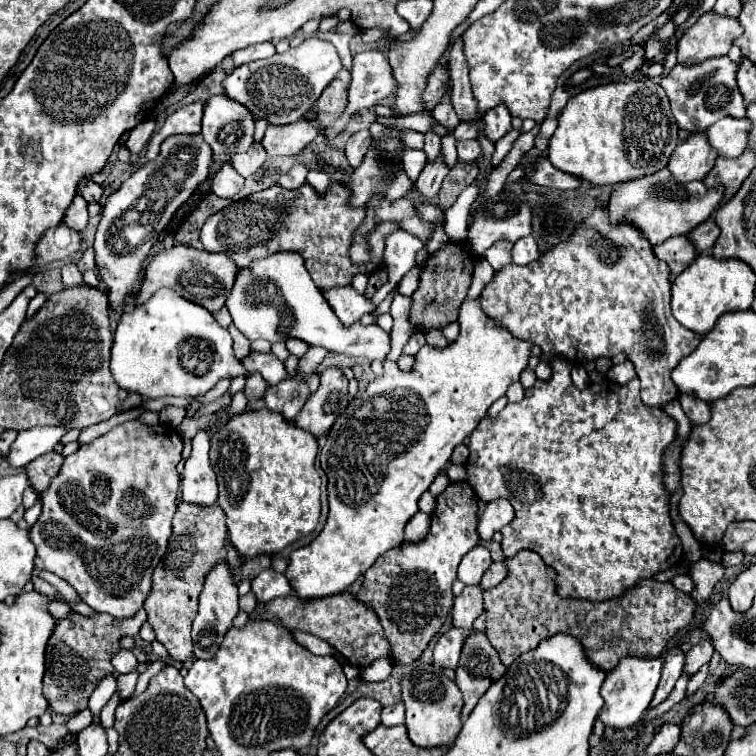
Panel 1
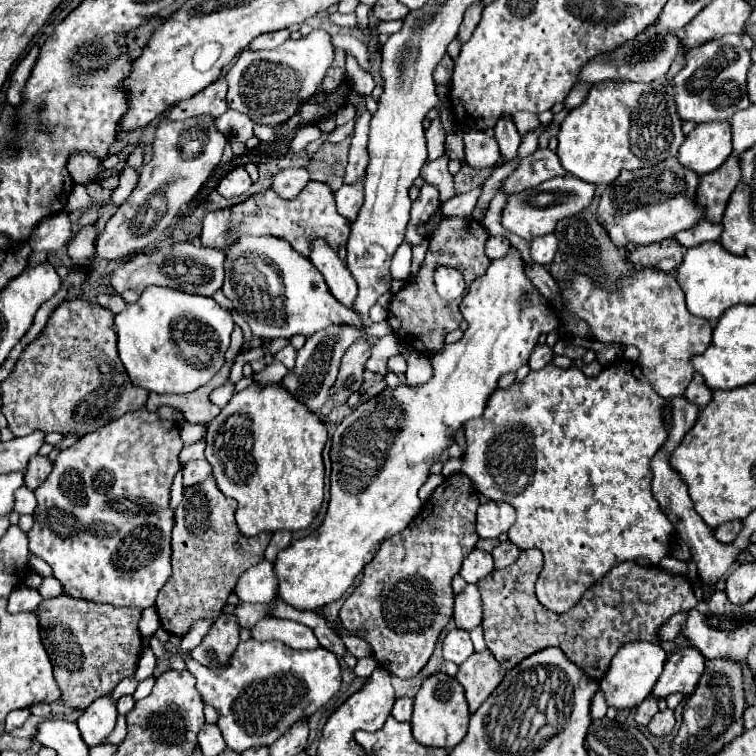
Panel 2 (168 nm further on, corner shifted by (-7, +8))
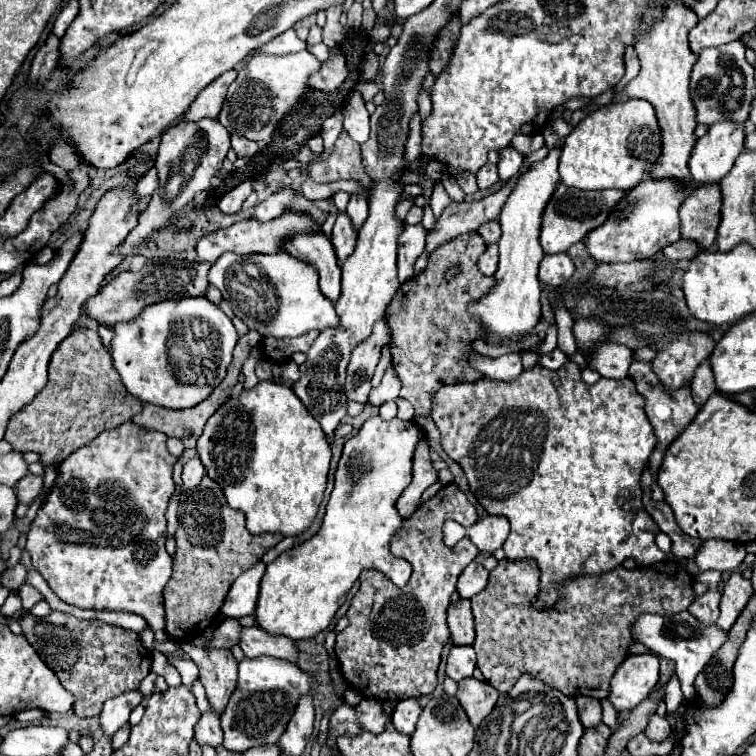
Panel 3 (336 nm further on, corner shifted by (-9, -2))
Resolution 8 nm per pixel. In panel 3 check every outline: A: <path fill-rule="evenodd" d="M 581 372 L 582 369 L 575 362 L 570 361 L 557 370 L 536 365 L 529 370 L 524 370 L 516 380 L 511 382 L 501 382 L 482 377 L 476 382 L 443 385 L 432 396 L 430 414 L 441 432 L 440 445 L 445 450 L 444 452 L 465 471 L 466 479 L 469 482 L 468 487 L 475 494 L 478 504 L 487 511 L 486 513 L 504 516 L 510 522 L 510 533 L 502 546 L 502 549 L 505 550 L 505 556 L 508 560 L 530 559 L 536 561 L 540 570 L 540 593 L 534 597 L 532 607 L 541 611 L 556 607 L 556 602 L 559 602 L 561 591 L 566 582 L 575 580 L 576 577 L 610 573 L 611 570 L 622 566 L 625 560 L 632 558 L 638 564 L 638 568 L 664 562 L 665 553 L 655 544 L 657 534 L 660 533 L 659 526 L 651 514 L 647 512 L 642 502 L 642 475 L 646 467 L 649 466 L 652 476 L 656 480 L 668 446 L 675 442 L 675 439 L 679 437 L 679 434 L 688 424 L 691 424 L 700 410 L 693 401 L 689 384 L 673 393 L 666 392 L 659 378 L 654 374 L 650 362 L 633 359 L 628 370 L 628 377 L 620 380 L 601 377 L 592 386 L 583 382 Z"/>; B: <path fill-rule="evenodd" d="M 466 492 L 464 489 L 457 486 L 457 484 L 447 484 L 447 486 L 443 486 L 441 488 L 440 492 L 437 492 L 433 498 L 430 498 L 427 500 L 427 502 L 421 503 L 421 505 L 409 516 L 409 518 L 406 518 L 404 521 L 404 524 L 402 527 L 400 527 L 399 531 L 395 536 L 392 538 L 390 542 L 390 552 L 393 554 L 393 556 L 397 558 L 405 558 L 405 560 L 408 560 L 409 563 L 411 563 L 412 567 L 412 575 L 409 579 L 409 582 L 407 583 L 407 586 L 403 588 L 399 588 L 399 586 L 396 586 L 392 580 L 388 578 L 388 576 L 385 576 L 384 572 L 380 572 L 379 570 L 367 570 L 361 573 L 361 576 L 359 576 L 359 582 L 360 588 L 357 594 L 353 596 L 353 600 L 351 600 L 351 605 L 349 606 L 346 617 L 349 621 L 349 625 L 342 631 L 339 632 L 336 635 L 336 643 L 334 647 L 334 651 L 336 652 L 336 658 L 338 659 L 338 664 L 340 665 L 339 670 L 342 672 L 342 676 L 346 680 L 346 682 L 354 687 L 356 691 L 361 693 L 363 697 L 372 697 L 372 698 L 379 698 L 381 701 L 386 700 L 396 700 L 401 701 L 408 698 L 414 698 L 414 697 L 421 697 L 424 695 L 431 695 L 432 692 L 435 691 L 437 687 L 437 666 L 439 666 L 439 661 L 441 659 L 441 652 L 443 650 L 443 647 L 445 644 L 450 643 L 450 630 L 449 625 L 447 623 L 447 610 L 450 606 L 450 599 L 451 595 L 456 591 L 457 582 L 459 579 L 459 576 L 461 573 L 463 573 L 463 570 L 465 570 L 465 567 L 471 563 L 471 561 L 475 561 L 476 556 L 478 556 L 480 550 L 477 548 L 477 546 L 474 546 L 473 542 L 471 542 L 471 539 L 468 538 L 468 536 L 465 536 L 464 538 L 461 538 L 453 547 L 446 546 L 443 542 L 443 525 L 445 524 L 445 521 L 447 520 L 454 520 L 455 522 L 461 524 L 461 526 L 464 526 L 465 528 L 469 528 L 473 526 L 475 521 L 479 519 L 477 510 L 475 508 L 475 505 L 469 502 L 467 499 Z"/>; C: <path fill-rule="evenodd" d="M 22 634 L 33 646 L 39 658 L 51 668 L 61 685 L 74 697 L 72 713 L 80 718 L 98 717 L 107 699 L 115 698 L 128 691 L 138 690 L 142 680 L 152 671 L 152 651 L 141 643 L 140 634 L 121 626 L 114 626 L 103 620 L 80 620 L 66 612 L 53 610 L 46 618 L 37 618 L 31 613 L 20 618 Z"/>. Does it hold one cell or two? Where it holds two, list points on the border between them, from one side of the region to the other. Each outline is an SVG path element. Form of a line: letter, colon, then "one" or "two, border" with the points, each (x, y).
A: two, border (628, 377), (645, 400), (645, 415), (655, 436), (655, 444), (647, 462), (649, 465)
B: one
C: one

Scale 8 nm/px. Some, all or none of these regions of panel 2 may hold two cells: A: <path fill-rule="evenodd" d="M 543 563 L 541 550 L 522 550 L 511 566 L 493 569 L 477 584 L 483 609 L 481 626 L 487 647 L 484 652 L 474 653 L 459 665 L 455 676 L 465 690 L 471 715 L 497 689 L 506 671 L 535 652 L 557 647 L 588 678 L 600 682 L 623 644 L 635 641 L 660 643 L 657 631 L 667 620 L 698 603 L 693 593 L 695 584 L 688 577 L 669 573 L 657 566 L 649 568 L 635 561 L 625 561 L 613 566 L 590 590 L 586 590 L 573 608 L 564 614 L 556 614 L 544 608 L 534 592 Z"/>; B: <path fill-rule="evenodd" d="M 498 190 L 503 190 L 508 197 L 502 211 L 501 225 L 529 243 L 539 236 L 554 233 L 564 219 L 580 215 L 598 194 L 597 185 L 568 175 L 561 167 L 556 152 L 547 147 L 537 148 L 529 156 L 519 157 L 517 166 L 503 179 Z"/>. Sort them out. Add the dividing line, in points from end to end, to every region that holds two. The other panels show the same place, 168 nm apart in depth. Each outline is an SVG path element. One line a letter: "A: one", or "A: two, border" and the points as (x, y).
A: two, border (486, 648), (496, 660), (506, 670)
B: two, border (567, 174), (553, 176), (537, 186), (507, 196)

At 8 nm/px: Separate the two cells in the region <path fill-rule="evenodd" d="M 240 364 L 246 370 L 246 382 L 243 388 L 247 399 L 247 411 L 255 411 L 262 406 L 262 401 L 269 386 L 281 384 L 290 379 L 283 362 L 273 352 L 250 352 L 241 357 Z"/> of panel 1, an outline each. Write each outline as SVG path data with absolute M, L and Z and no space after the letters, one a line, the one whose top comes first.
M250 352L244 357L241 357L240 364L244 366L247 375L254 375L259 373L262 379L266 381L269 386L281 384L283 380L290 379L283 362L281 362L273 352Z
M259 373L246 377L243 392L247 399L247 411L255 411L262 406L262 401L268 388L269 384L262 379L262 375L259 375Z

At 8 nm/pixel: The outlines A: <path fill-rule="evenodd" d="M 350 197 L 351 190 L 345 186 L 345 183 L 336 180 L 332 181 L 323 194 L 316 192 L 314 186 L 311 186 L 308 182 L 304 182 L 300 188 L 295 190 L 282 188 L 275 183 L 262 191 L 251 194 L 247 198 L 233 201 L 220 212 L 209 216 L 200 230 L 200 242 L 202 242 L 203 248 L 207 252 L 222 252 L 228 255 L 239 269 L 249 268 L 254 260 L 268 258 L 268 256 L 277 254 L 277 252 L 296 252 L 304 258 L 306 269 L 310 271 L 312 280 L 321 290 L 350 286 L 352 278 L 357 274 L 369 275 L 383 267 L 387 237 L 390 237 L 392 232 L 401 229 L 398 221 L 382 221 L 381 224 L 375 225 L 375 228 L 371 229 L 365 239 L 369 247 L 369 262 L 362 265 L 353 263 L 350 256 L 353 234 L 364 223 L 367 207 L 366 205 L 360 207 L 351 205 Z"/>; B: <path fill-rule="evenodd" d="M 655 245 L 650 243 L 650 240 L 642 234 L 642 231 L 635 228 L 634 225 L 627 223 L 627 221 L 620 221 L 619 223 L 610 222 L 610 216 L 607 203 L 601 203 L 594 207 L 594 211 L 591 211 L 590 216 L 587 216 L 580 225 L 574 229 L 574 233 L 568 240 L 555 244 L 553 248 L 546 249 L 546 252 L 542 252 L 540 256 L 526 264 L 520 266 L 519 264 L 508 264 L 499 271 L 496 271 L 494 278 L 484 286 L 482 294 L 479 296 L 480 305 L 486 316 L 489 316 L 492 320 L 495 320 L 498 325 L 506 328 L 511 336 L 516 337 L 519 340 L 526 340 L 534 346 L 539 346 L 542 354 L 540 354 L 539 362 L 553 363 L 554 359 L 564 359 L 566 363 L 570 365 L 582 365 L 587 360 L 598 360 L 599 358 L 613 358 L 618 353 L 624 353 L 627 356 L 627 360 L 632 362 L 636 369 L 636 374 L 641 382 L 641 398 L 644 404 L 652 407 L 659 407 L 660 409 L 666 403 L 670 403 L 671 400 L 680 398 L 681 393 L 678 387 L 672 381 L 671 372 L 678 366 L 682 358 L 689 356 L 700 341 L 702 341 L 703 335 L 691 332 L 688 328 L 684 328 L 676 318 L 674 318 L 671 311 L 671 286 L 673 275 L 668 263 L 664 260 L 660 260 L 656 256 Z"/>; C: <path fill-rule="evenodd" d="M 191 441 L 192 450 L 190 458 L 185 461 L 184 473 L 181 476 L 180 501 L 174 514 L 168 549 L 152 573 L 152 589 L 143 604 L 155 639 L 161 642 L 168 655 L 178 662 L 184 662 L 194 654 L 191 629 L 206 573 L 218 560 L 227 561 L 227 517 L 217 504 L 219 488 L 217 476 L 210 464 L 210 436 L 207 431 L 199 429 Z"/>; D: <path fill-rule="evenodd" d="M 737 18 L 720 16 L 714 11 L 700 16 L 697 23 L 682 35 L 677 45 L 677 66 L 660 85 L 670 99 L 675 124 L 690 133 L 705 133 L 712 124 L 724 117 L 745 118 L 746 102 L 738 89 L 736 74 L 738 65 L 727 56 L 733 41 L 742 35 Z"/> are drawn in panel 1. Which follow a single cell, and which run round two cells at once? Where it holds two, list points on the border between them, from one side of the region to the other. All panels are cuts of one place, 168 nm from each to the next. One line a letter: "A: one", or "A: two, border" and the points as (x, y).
A: one
B: one
C: two, border (180, 500), (197, 503), (202, 506), (216, 504)
D: two, border (726, 55), (712, 56), (693, 65), (678, 63)

